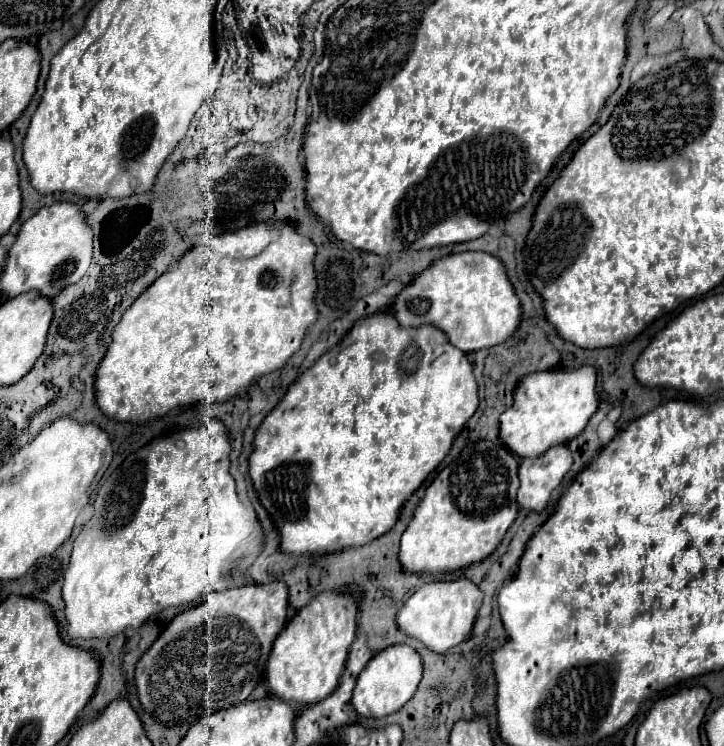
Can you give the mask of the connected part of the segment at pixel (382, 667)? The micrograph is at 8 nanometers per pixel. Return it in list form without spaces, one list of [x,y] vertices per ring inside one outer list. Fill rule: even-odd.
[[[409,645],[387,647],[385,651],[373,655],[369,665],[361,671],[361,677],[357,677],[351,705],[363,717],[383,717],[395,713],[413,697],[421,681],[421,673],[423,673],[423,661],[413,647]]]

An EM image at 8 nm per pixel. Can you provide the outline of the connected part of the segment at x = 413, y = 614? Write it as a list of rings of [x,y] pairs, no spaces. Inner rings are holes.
[[[455,579],[455,581],[437,581],[421,585],[397,613],[397,625],[411,637],[419,639],[423,645],[433,649],[435,653],[445,653],[447,649],[463,643],[475,623],[475,617],[483,603],[483,591],[471,579]]]

